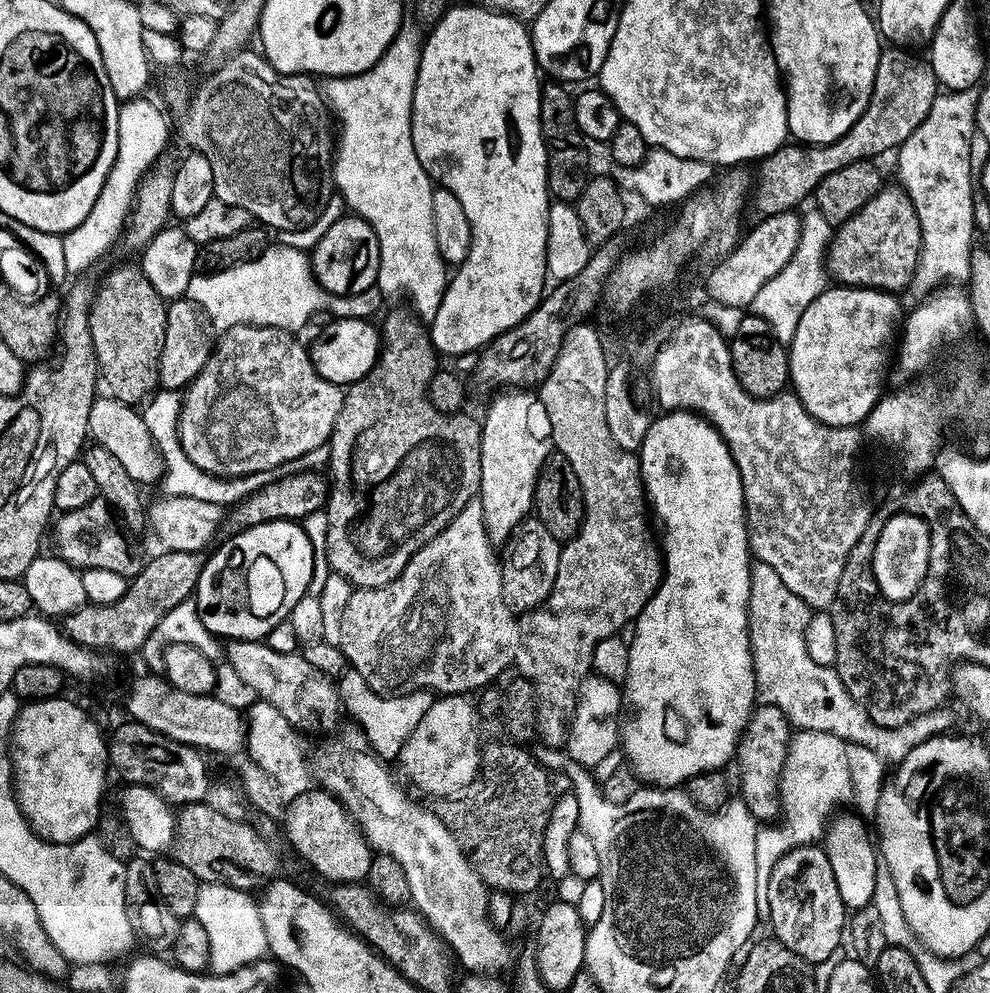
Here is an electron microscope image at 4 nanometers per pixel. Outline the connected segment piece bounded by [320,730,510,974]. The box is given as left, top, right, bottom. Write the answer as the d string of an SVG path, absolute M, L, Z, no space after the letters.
M363 731L344 732L340 736L340 744L328 744L324 748L324 757L320 760L320 768L324 771L323 787L335 794L356 817L369 844L377 853L390 855L402 864L410 884L411 903L451 948L455 957L458 960L460 958L469 968L467 971L472 974L499 973L499 968L507 966L510 952L507 942L500 937L503 935L488 916L489 888L484 885L482 878L469 862L464 847L456 841L456 835L441 822L431 807L423 808L418 801L412 800L411 794L396 781L395 774L383 763L385 761L375 751L370 750L369 741Z

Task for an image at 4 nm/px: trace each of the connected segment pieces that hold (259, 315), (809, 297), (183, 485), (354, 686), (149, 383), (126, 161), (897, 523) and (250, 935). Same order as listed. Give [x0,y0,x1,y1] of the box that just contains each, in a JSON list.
[[186,244,384,334],[751,210,834,346],[142,391,262,508],[339,670,434,757],[88,264,169,406],[64,128,157,276],[872,514,932,604],[195,884,269,976]]

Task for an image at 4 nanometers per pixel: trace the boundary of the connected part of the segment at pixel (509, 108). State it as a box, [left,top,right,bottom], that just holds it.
[412,6,554,357]

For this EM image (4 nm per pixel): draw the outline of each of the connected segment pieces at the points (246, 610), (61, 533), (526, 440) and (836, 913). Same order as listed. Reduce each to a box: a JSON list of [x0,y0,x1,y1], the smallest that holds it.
[[195,520,317,642],[54,498,146,582],[479,390,554,544],[766,844,848,966]]

